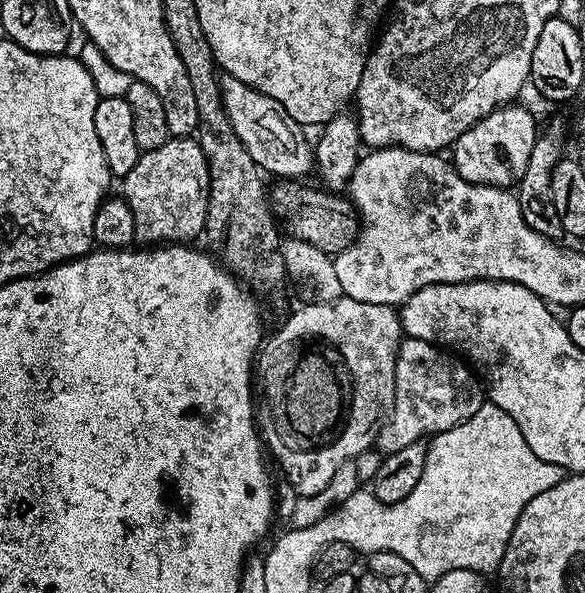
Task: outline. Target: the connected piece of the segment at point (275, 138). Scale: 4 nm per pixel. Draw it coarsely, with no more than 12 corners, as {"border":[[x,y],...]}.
{"border":[[223,73],[224,112],[278,180],[315,169],[307,131],[272,96]]}

